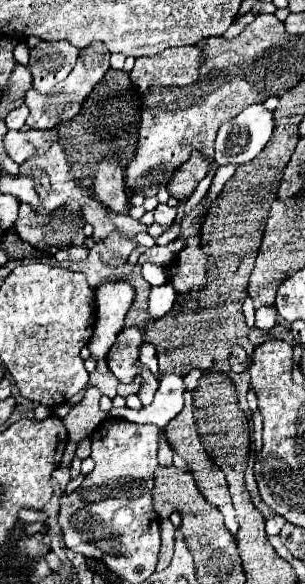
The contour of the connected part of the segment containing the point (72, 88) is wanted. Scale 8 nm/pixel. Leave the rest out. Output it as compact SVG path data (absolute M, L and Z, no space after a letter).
M92 43L92 45L84 47L84 49L80 49L78 61L76 61L74 69L70 71L70 75L64 81L60 81L48 95L40 95L34 89L30 89L26 93L24 103L30 109L26 127L28 129L50 129L50 127L56 127L58 123L62 123L66 119L72 119L80 111L82 101L90 95L92 87L102 79L102 75L108 69L110 69L110 51L108 51L108 47L104 43Z

